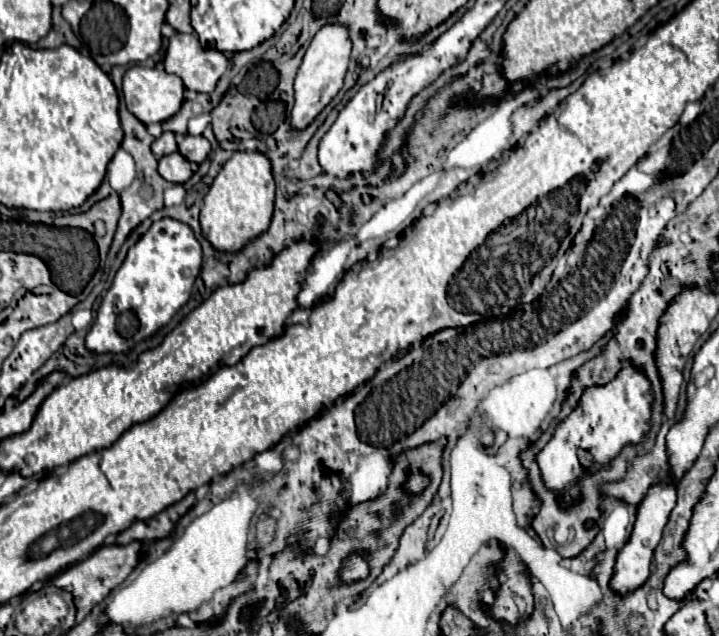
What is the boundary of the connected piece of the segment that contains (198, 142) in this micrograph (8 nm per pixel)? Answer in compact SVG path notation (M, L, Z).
M184 134L178 140L178 152L188 158L190 162L202 164L206 160L206 156L210 154L210 142L204 136L190 136Z

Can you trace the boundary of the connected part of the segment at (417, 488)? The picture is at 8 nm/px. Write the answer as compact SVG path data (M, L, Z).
M408 472L408 480L406 480L406 484L404 484L404 490L406 490L408 494L416 496L416 494L420 494L428 484L430 484L430 478L428 478L426 474L422 474L422 472Z

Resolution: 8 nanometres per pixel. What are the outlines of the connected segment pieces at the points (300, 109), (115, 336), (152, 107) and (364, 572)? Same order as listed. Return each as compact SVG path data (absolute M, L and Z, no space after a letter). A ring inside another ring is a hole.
M342 24L336 26L324 26L308 46L304 60L298 68L296 80L294 80L294 108L290 112L290 128L294 130L306 130L314 118L334 100L334 96L340 92L344 84L344 76L348 70L350 60L350 48L352 42L348 38L348 28Z
M162 218L128 250L128 256L106 292L96 320L86 334L86 348L94 354L126 354L132 344L156 334L190 300L194 280L200 272L202 250L192 230L172 218ZM122 318L134 318L132 328L120 326Z
M132 66L124 74L124 102L126 102L126 108L144 124L164 122L180 110L180 106L184 102L184 84L178 76L168 74L162 68Z
M350 552L342 560L342 566L338 570L338 578L342 584L354 584L358 580L368 578L368 574L370 574L370 568L368 568L364 552Z

